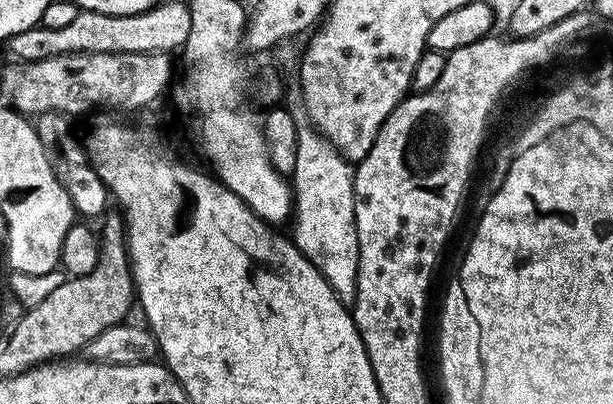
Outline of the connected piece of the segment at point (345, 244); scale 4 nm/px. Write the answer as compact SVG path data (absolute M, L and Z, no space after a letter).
M304 125L298 133L298 157L290 176L294 192L294 218L290 238L297 249L320 271L340 300L351 305L356 299L358 233L354 217L354 167L336 146L315 127Z

